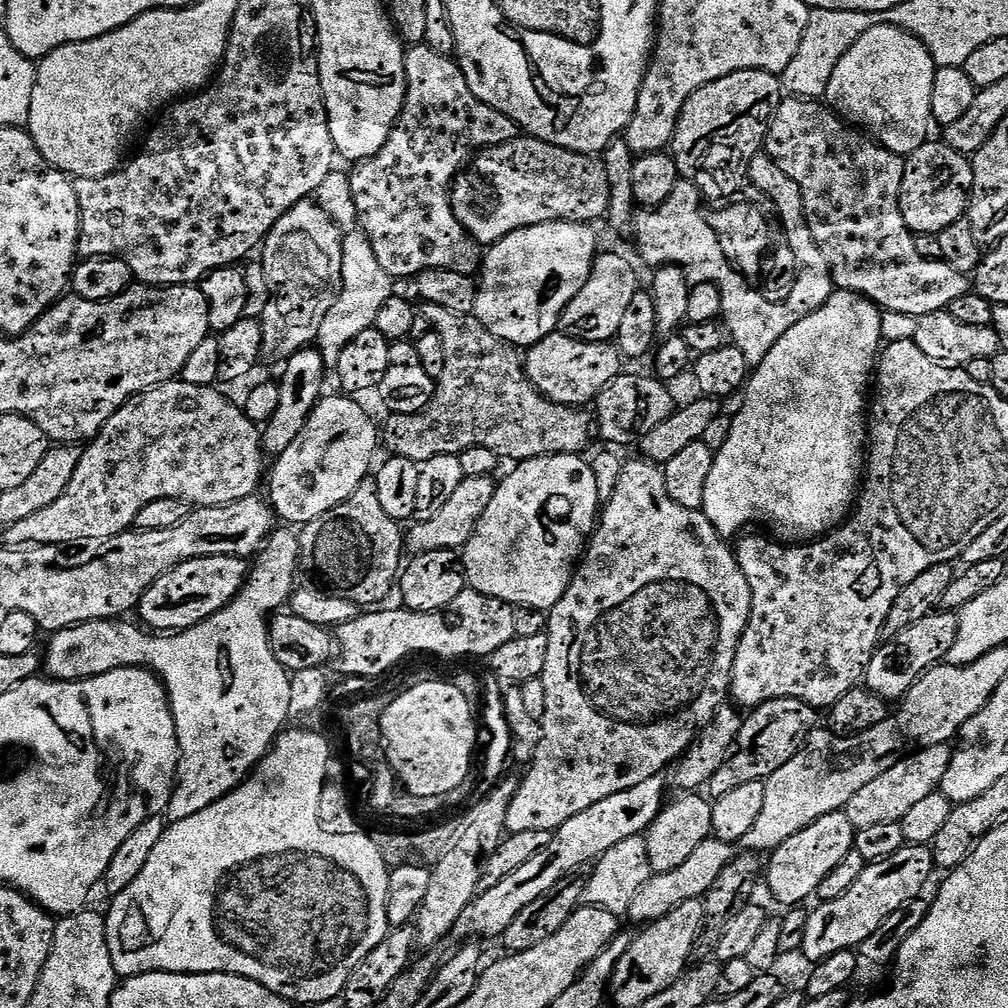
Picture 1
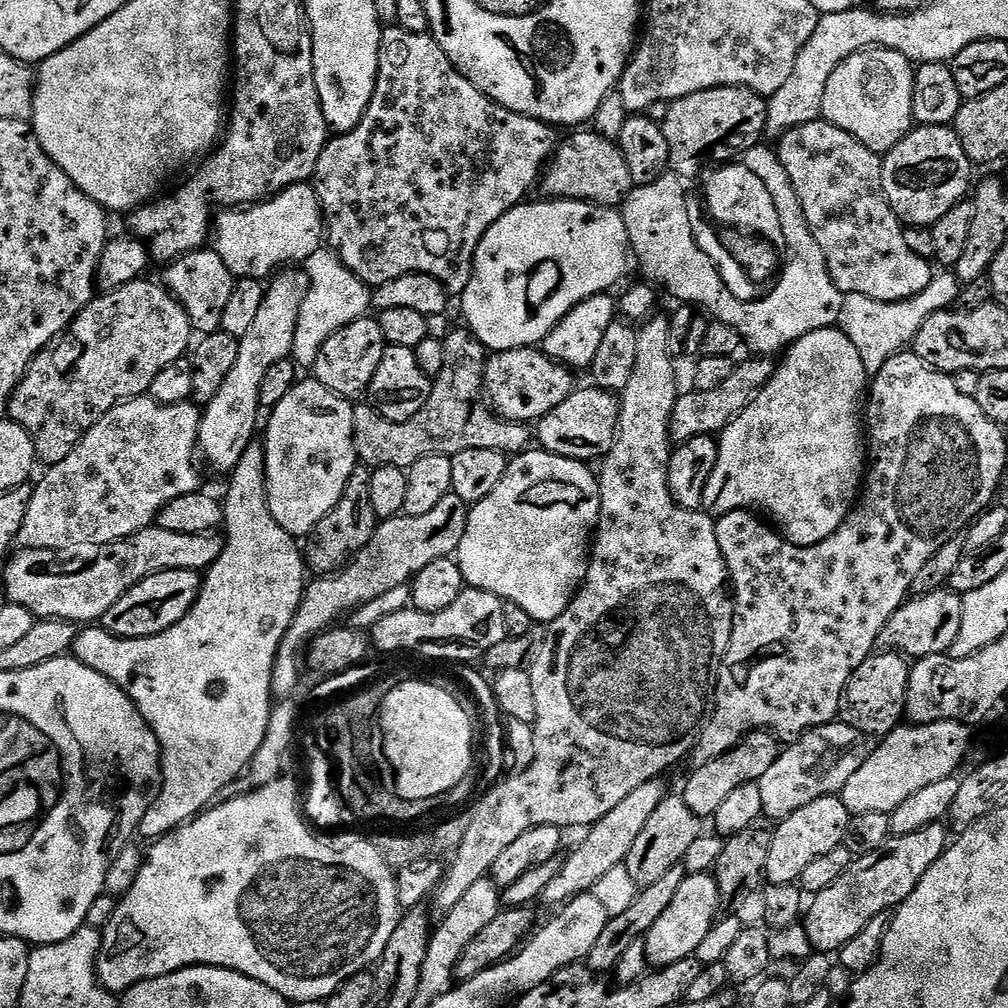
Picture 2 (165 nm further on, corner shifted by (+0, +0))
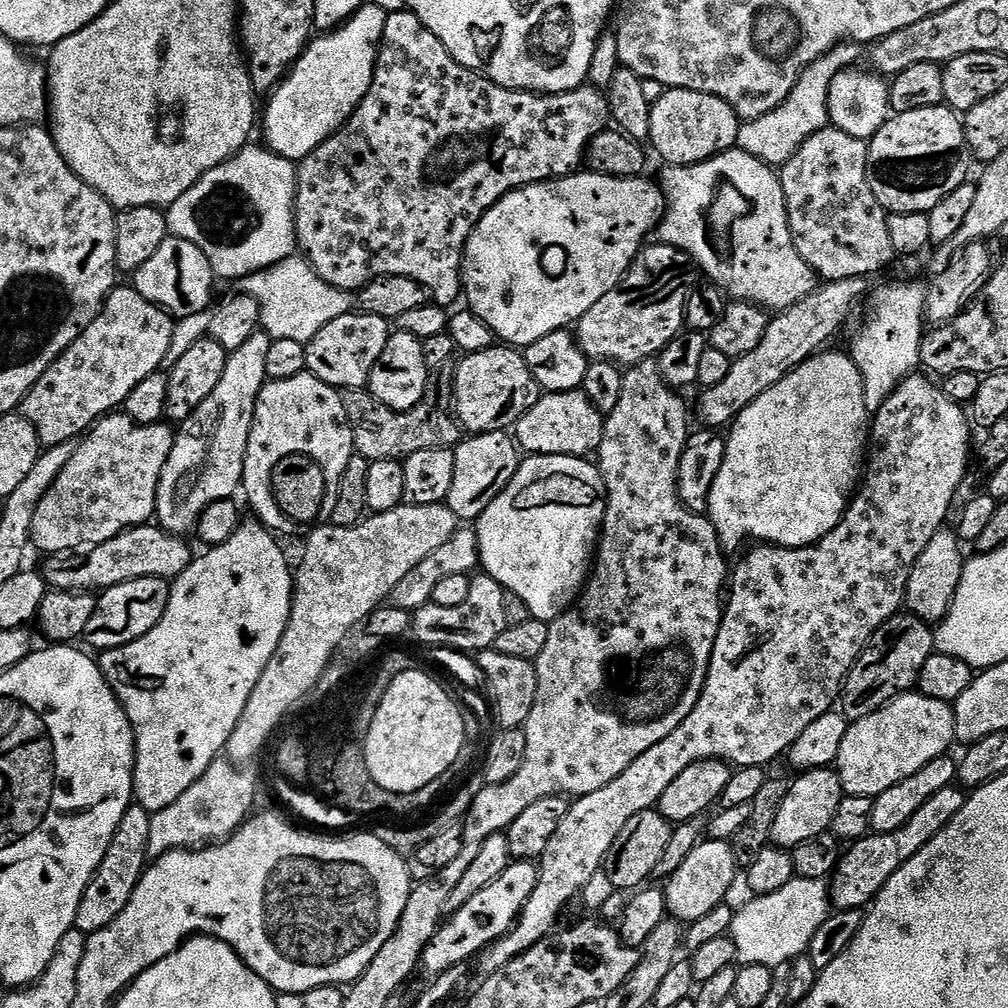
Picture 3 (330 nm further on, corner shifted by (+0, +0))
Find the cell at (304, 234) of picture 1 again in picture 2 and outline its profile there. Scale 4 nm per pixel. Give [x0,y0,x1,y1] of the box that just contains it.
[199,270,306,474]

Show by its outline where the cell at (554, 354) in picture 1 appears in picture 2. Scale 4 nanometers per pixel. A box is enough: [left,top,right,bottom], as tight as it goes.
[483,347,578,422]

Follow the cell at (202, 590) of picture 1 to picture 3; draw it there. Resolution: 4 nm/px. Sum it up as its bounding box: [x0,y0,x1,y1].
[83,578,171,654]

